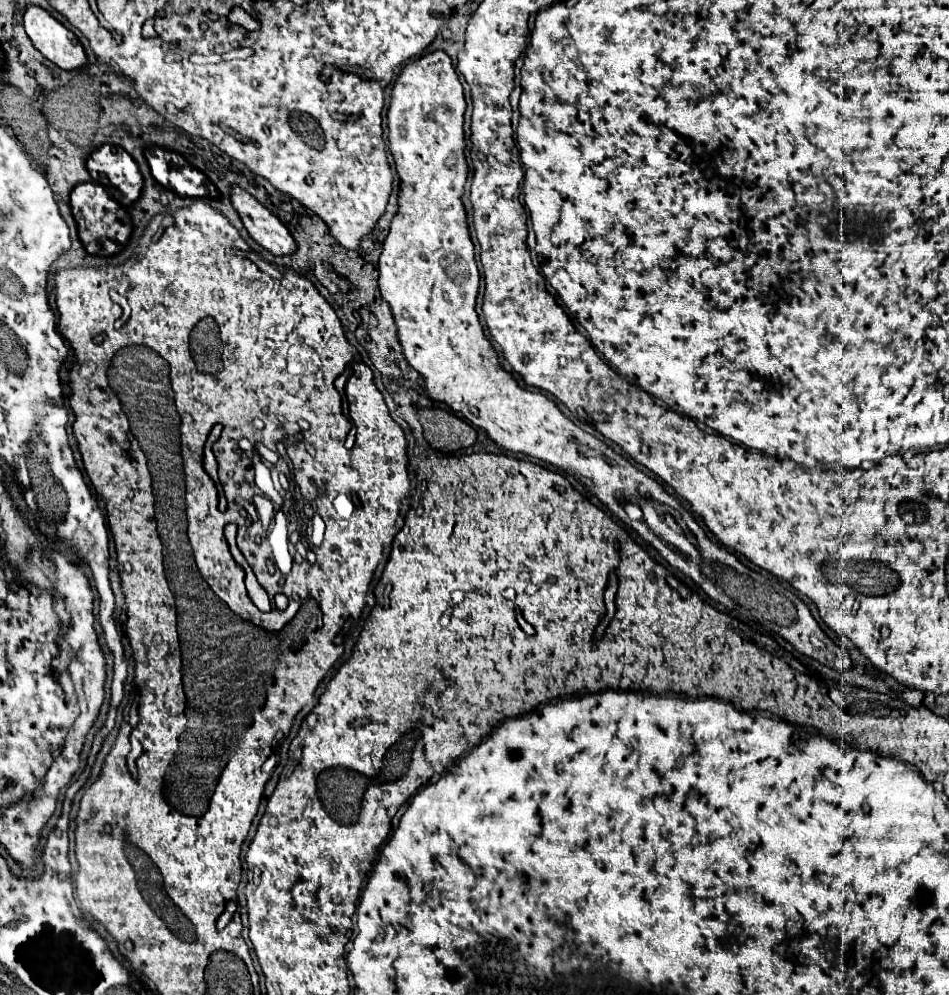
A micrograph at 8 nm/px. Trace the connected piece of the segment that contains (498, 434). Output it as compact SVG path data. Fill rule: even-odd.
M445 51L427 53L405 65L393 87L387 113L389 147L401 187L399 213L391 221L379 257L379 289L391 305L407 363L423 375L431 399L463 413L471 425L485 429L499 447L547 461L577 479L591 479L599 501L651 543L671 567L695 583L705 581L697 565L703 559L739 567L737 557L713 543L693 515L655 479L647 477L595 435L577 427L559 411L555 401L543 393L521 389L511 373L499 365L497 353L483 335L475 313L479 269L461 203L467 179L463 115L463 85ZM627 503L637 503L643 509L639 521L627 519L623 511ZM669 507L681 513L683 525L669 513Z

